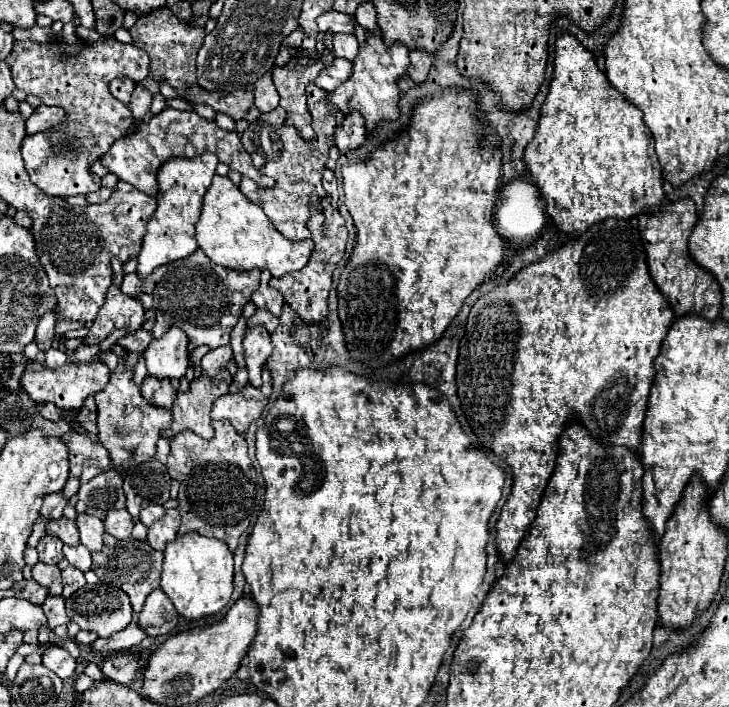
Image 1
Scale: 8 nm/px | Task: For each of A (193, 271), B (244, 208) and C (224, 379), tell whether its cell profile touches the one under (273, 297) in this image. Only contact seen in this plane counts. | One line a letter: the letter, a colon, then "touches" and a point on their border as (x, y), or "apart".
A: touches (259, 285)
B: touches (268, 271)
C: apart

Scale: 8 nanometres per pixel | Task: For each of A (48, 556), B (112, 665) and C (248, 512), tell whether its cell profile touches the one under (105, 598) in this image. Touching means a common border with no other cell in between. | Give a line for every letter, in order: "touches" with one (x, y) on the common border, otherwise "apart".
A: apart
B: apart
C: apart

